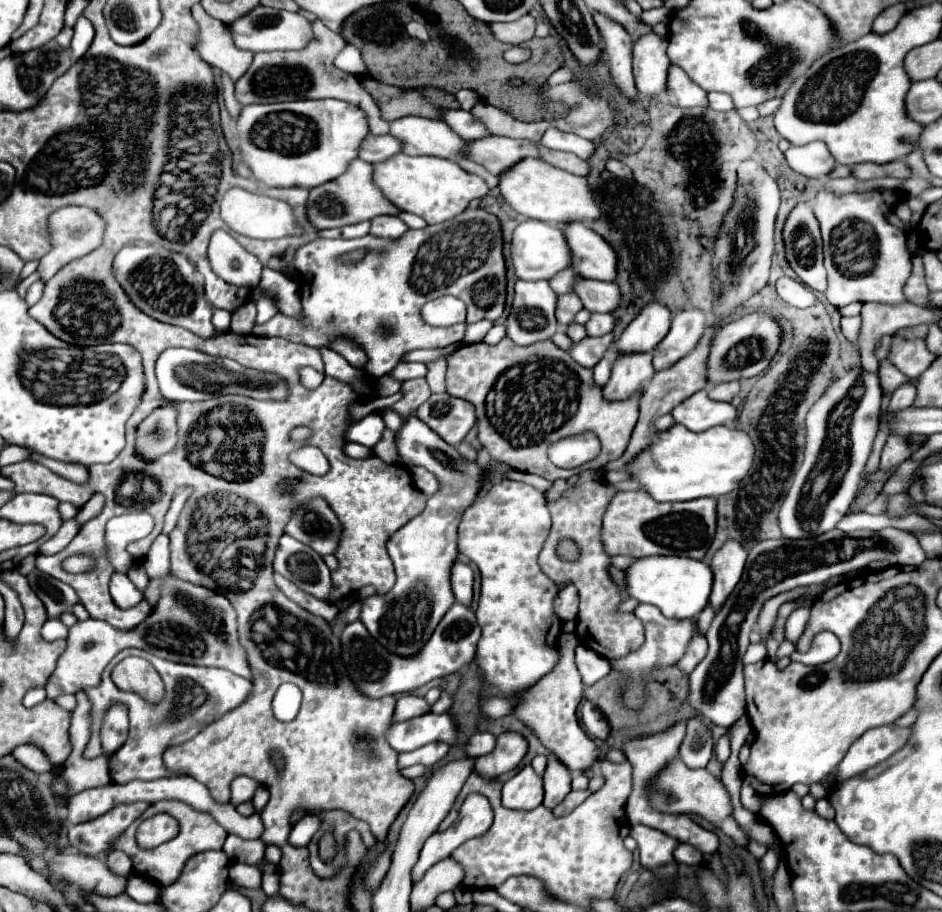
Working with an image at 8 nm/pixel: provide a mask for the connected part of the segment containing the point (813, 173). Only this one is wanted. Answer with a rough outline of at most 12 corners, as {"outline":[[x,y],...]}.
{"outline":[[824,142],[790,146],[788,166],[808,178],[824,178],[834,158]]}

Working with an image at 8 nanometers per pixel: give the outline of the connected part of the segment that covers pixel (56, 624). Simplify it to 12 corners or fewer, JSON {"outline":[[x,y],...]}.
{"outline":[[48,618],[42,626],[46,640],[66,638],[68,628],[58,618]]}

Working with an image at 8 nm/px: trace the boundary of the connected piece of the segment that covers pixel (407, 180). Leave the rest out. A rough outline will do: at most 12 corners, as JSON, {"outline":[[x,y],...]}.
{"outline":[[396,154],[374,182],[398,210],[452,220],[488,194],[436,156]]}

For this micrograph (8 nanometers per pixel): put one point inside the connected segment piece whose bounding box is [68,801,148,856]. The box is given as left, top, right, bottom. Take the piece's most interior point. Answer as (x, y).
(92, 837)

